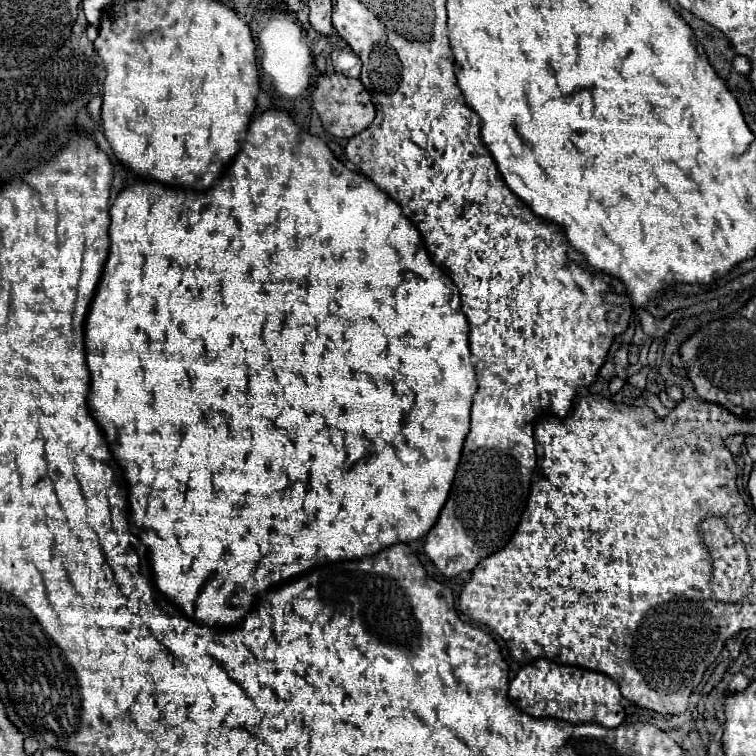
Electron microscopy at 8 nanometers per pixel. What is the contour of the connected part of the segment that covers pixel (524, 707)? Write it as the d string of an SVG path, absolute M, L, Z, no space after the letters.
M537 659L531 665L523 665L515 679L509 683L509 699L515 707L531 717L553 717L567 723L597 723L603 727L617 727L623 721L623 709L619 705L621 693L617 683L601 673L579 669L573 665L557 665L549 659Z

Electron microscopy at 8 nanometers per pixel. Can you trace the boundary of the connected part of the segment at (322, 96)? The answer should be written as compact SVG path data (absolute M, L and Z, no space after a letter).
M325 73L317 79L315 91L311 95L311 105L319 113L323 129L339 139L349 139L371 125L375 119L375 107L371 103L369 93L361 85L359 79L349 79L339 73Z

